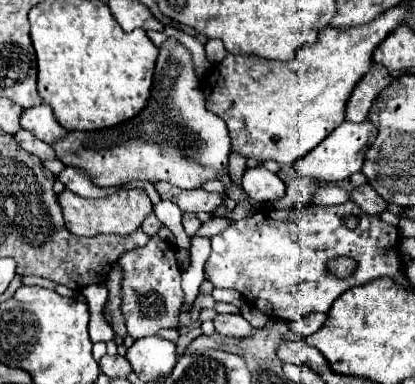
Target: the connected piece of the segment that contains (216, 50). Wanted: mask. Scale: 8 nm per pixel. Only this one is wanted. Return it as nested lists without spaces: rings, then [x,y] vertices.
[[[208,40],[206,42],[206,58],[212,64],[220,64],[226,58],[226,48],[222,46],[220,40]]]

